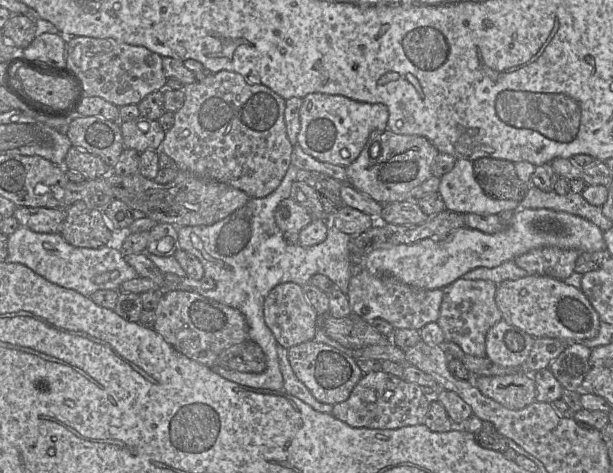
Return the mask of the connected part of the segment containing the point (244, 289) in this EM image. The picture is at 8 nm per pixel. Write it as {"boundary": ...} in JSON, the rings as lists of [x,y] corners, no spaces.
{"boundary":[[[290,165],[281,184],[275,191],[263,198],[250,198],[248,202],[212,225],[182,226],[177,228],[179,249],[197,257],[204,267],[204,277],[211,278],[215,287],[211,290],[194,288],[200,295],[239,310],[248,325],[249,340],[258,344],[266,356],[266,369],[261,373],[240,372],[213,366],[211,369],[221,377],[243,386],[282,390],[283,377],[277,354],[278,342],[265,323],[263,305],[269,292],[279,284],[309,284],[315,274],[322,274],[332,280],[347,294],[351,277],[356,273],[351,253],[354,237],[338,230],[327,221],[326,239],[313,246],[287,244],[275,221],[275,209],[284,199],[290,197],[291,186],[297,180],[298,168]]]}

